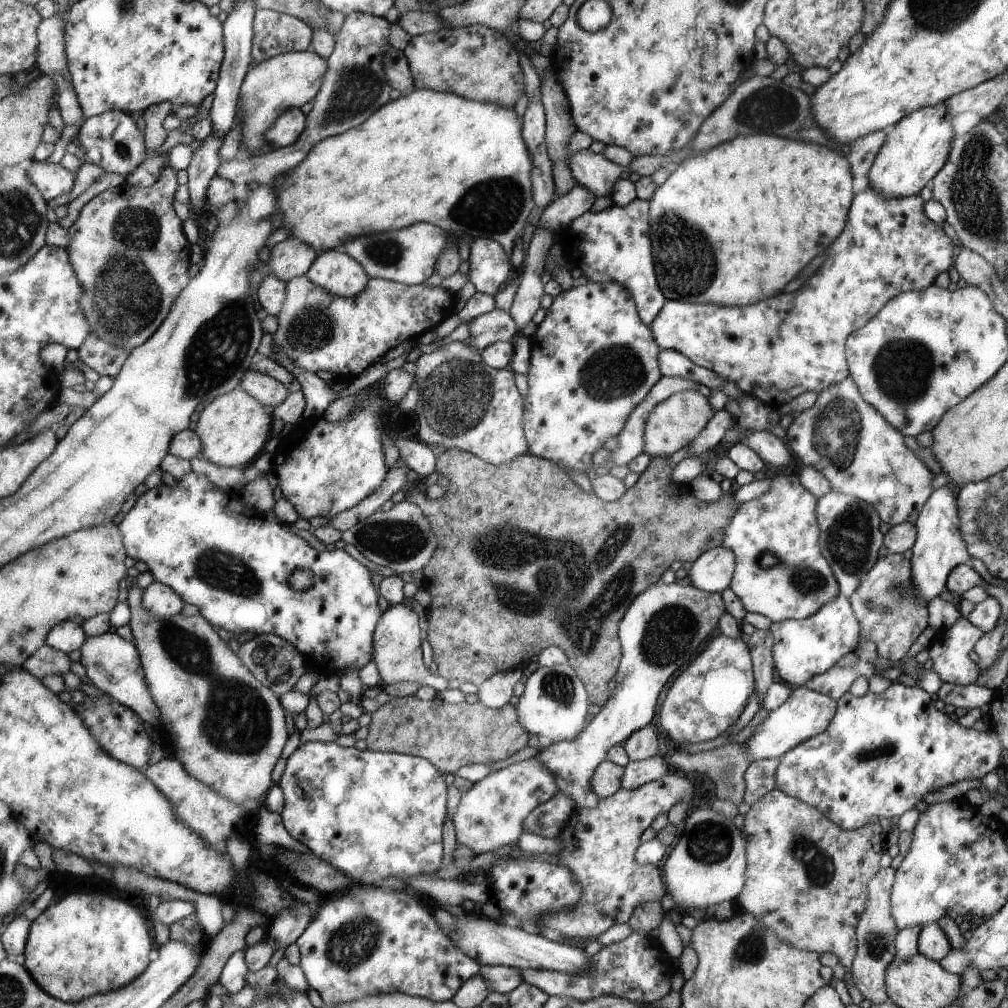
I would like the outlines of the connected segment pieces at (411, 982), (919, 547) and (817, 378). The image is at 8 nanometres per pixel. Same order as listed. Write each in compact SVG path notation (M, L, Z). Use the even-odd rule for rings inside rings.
M359 883L350 884L349 890L327 896L316 906L312 922L295 941L301 953L298 965L305 972L309 986L318 991L329 1006L379 993L402 993L438 1003L452 1001L465 982L480 972L481 964L442 932L434 922L434 914L426 908L432 906L427 901L406 891Z
M950 484L933 490L929 501L925 503L921 515L916 521L917 542L912 549L913 583L916 584L917 597L922 604L928 604L932 598L942 595L943 588L948 585L948 579L959 565L971 566L968 544L961 534L960 508L957 504L957 489Z
M869 184L865 191L860 192L857 198L854 198L853 209L849 213L849 222L846 222L846 229L842 230L842 235L830 246L830 250L826 250L825 260L822 265L816 270L813 276L806 278L802 286L796 292L790 294L778 294L778 296L770 299L756 302L751 306L723 306L709 303L690 303L684 300L667 300L664 309L658 314L657 319L652 323L654 339L657 340L658 346L661 349L676 350L682 352L684 356L688 356L698 367L705 370L716 372L722 378L730 380L738 386L739 390L745 395L751 395L757 401L764 403L768 409L779 409L783 405L791 402L794 398L807 392L820 393L830 386L840 384L849 377L848 356L845 352L845 346L848 344L848 339L856 333L862 326L865 326L873 320L880 311L895 297L906 291L924 290L934 284L934 276L938 276L944 270L950 270L952 264L952 240L948 238L948 234L942 230L942 224L932 224L932 220L924 214L924 200L920 194L913 196L896 196L896 198L886 198L880 190L874 190L872 184Z

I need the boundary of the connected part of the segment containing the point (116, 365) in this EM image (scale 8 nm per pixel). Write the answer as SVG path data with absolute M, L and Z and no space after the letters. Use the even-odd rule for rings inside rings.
M91 334L79 352L81 360L84 360L86 364L92 366L102 376L109 375L114 380L125 369L131 354L126 348L112 346L110 342L104 342L104 338L98 338L94 334Z

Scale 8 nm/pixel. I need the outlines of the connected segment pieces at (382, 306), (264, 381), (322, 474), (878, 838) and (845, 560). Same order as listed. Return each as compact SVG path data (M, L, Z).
M305 275L295 277L289 281L286 290L285 305L282 306L278 317L278 328L272 334L272 340L276 348L284 350L284 356L288 356L298 368L310 370L316 374L323 370L332 374L339 380L350 382L359 376L360 372L368 366L368 362L376 364L376 359L398 347L400 342L412 340L412 336L430 331L430 328L440 324L446 318L446 308L450 314L450 308L454 306L452 293L446 294L446 289L441 287L430 288L425 283L414 286L371 278L365 290L354 297L338 297L330 294L324 287L316 286Z
M249 370L245 374L239 388L256 398L262 406L274 408L286 400L292 389L292 387L270 378L268 374L260 374L260 372L254 372L254 370Z
M379 389L372 390L364 408L354 412L350 420L302 421L273 447L273 472L284 498L296 508L301 518L309 521L312 517L337 517L339 513L353 509L358 502L365 501L385 483L388 468L380 440L380 434L385 432L381 423L385 400Z
M775 789L750 806L742 835L746 840L749 867L741 897L735 899L741 910L760 920L782 942L817 954L831 952L842 966L851 968L857 957L858 922L869 906L870 881L882 869L880 860L886 840L882 826L868 822L858 830L842 830L817 807Z
M830 490L817 502L818 523L821 526L821 551L831 564L841 586L840 596L850 600L878 562L878 550L882 546L882 532L878 530L880 517L876 507L860 498Z

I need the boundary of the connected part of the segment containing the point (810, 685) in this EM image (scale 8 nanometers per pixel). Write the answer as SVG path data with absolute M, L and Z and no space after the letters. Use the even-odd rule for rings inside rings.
M857 656L853 666L840 667L835 665L824 673L812 676L802 686L806 686L808 690L829 695L830 698L838 700L843 694L850 691L852 682L858 676L866 676L866 678L870 679L874 675L876 675L874 665Z

